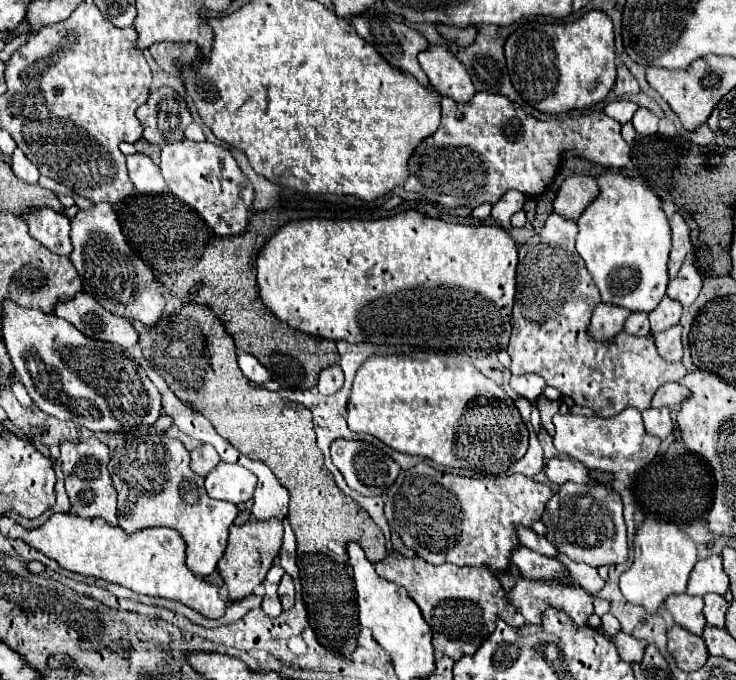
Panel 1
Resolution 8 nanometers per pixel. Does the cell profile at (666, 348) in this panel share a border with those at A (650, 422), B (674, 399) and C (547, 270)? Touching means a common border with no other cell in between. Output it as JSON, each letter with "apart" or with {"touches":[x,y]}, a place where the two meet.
{"A":"apart","B":"apart","C":{"touches":[659,354]}}

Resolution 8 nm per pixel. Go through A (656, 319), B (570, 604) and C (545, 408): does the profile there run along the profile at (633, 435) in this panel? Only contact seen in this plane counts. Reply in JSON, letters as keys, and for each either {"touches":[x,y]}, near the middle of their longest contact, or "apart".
{"A":"apart","B":"apart","C":{"touches":[553,422]}}

